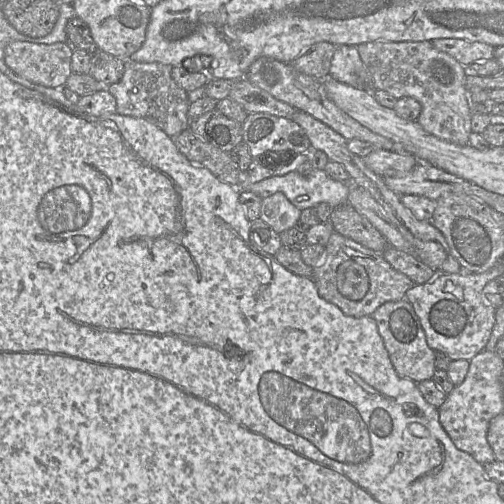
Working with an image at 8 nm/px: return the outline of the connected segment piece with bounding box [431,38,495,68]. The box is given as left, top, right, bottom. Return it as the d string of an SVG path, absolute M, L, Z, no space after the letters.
M440 38L431 42L436 49L449 54L466 68L475 62L494 58L495 47L483 42L454 38Z

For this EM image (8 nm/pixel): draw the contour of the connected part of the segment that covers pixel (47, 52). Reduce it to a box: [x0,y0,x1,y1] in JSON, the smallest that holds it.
[4,41,74,88]

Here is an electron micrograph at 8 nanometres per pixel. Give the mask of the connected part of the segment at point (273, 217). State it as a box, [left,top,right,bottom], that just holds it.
[260,192,301,234]

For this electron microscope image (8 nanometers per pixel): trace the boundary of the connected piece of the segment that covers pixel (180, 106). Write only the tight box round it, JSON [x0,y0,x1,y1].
[106,60,189,137]

